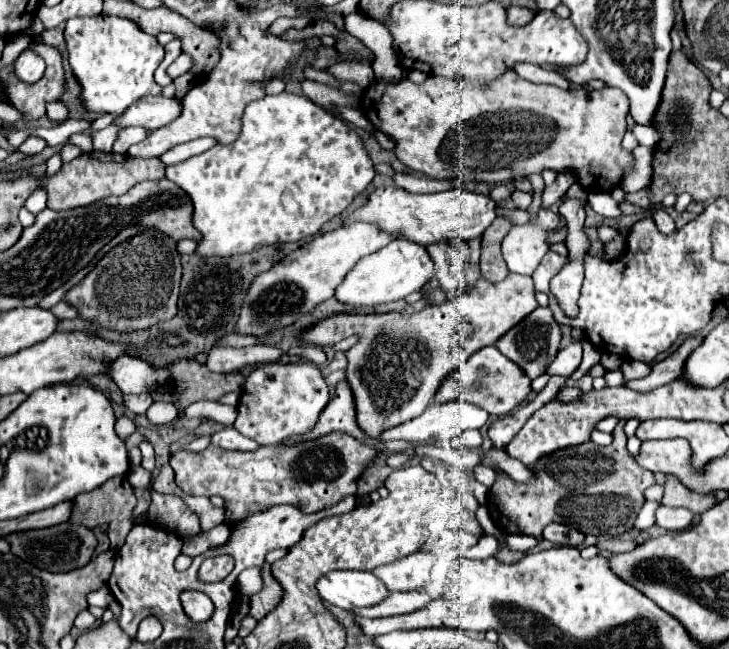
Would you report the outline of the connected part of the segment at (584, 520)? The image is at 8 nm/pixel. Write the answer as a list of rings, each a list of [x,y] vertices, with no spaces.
[[[623,420],[613,432],[609,446],[585,442],[575,448],[563,448],[541,458],[531,472],[535,480],[527,484],[513,482],[507,476],[499,476],[489,490],[489,514],[497,528],[507,534],[529,534],[535,538],[543,536],[543,528],[551,522],[573,526],[585,534],[609,534],[617,536],[627,532],[635,524],[639,508],[643,508],[643,492],[651,484],[651,472],[639,468],[629,456],[623,434]]]

